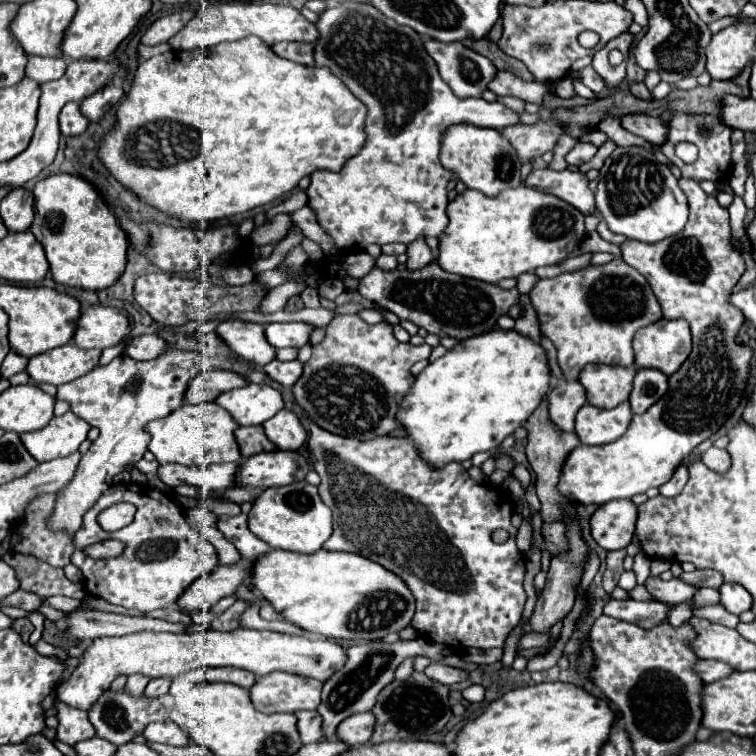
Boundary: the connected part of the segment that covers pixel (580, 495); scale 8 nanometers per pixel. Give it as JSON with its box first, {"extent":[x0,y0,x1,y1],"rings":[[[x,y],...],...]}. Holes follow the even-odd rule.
{"extent":[558,114,752,506],"rings":[[[676,114],[670,120],[670,134],[662,152],[682,170],[678,186],[688,198],[688,224],[682,236],[670,236],[658,244],[624,240],[620,250],[622,260],[646,276],[662,306],[664,318],[686,318],[690,322],[694,346],[680,370],[668,378],[668,392],[644,414],[636,414],[622,438],[602,448],[580,444],[570,452],[562,466],[562,482],[558,488],[576,504],[600,506],[616,498],[632,498],[668,482],[692,448],[710,438],[724,418],[734,412],[746,388],[752,352],[736,342],[744,316],[726,300],[744,272],[744,260],[742,254],[730,246],[728,210],[698,186],[700,180],[720,180],[728,172],[732,154],[730,134],[732,130],[720,124],[716,116]],[[702,128],[706,128],[708,134],[702,134]],[[678,142],[692,142],[698,146],[698,160],[694,164],[684,164],[674,154]]]}

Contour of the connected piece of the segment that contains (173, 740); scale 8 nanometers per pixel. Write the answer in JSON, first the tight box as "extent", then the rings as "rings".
{"extent":[144,720,190,746],"rings":[[[172,720],[148,724],[144,730],[144,736],[146,736],[146,740],[170,744],[170,746],[188,746],[188,742],[190,742],[186,732],[178,724],[174,724]]]}

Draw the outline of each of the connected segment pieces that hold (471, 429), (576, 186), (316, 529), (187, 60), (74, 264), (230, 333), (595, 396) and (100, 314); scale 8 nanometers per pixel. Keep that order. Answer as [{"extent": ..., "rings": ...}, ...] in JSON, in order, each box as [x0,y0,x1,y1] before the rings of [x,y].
[{"extent":[396,330,550,468],"rings":[[[494,330],[464,340],[462,344],[448,350],[442,358],[428,364],[402,398],[396,420],[414,442],[418,454],[426,458],[426,464],[432,468],[442,468],[450,462],[470,460],[476,452],[496,450],[502,440],[510,436],[518,426],[524,426],[528,416],[538,408],[542,398],[550,392],[548,382],[550,368],[546,362],[546,352],[540,344],[534,344],[514,330]]]},{"extent":[524,168,596,214],"rings":[[[552,168],[532,170],[524,184],[566,200],[582,214],[596,214],[594,194],[588,188],[588,178],[578,170],[562,170],[562,172],[556,172]]]},{"extent":[248,480,332,554],"rings":[[[302,480],[282,488],[264,490],[256,498],[248,514],[248,526],[260,540],[266,540],[272,548],[310,554],[310,552],[318,552],[332,534],[332,512],[322,502],[318,488]]]},{"extent":[96,36,366,224],"rings":[[[248,36],[236,42],[216,44],[214,48],[208,50],[170,50],[166,54],[140,62],[132,78],[130,92],[116,110],[116,122],[112,130],[102,138],[102,144],[98,146],[96,154],[104,164],[104,168],[110,172],[110,176],[116,178],[126,190],[130,190],[140,202],[156,208],[162,214],[168,214],[170,218],[178,218],[180,222],[210,224],[222,218],[230,218],[234,214],[254,210],[280,198],[282,194],[288,194],[298,186],[298,182],[304,176],[310,176],[314,170],[340,172],[344,162],[356,156],[366,142],[364,120],[366,120],[366,106],[356,96],[352,96],[342,84],[342,80],[338,80],[332,72],[328,72],[328,68],[316,68],[316,66],[310,68],[284,60],[276,56],[268,44],[262,44],[262,40],[258,40],[256,36]]]},{"extent":[30,174,128,290],"rings":[[[54,174],[36,184],[34,202],[36,218],[30,232],[44,246],[54,280],[86,290],[112,286],[126,266],[128,240],[94,186],[74,174]]]},{"extent":[214,320,276,366],"rings":[[[224,320],[214,330],[218,338],[238,356],[256,362],[260,366],[274,360],[276,350],[264,336],[264,326],[244,320]]]},{"extent":[580,366,638,408],"rings":[[[586,366],[582,370],[580,382],[586,388],[588,402],[598,408],[614,408],[620,402],[628,400],[632,380],[638,372],[638,366]]]},{"extent":[74,306,130,348],"rings":[[[94,306],[82,312],[74,342],[80,348],[110,348],[130,334],[128,316],[112,306]]]}]

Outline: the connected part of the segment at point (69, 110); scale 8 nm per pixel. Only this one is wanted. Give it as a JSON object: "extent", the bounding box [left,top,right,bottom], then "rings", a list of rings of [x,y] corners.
{"extent":[60,102,90,136],"rings":[[[68,102],[60,112],[60,132],[62,136],[76,136],[88,128],[90,120],[80,112],[78,102]]]}

